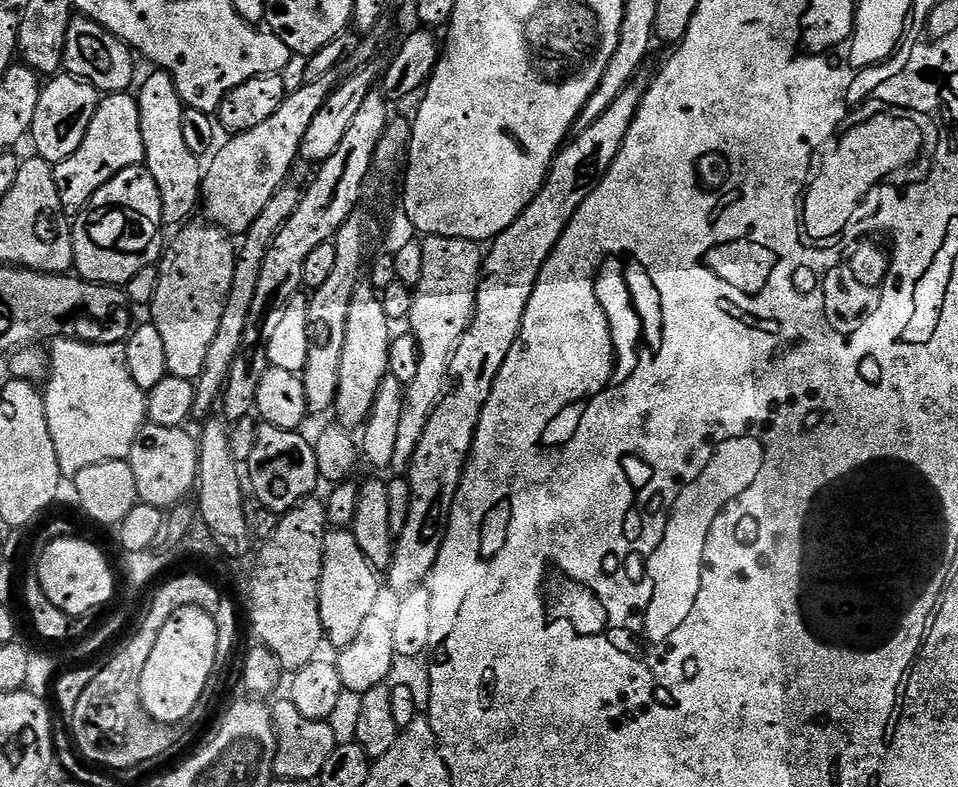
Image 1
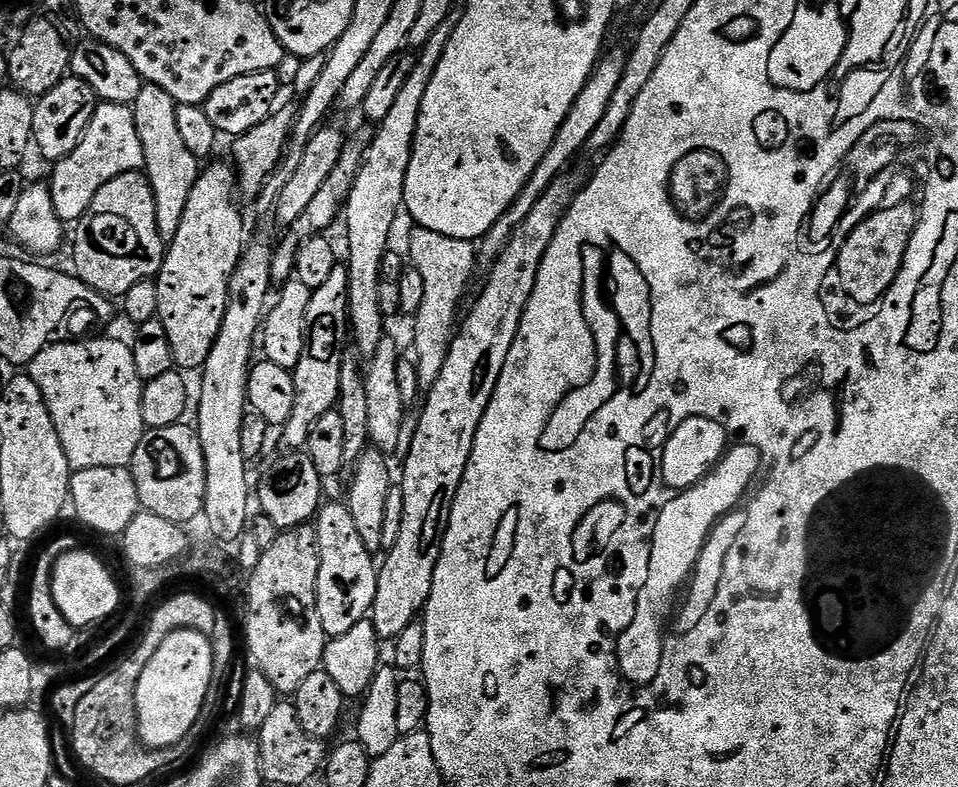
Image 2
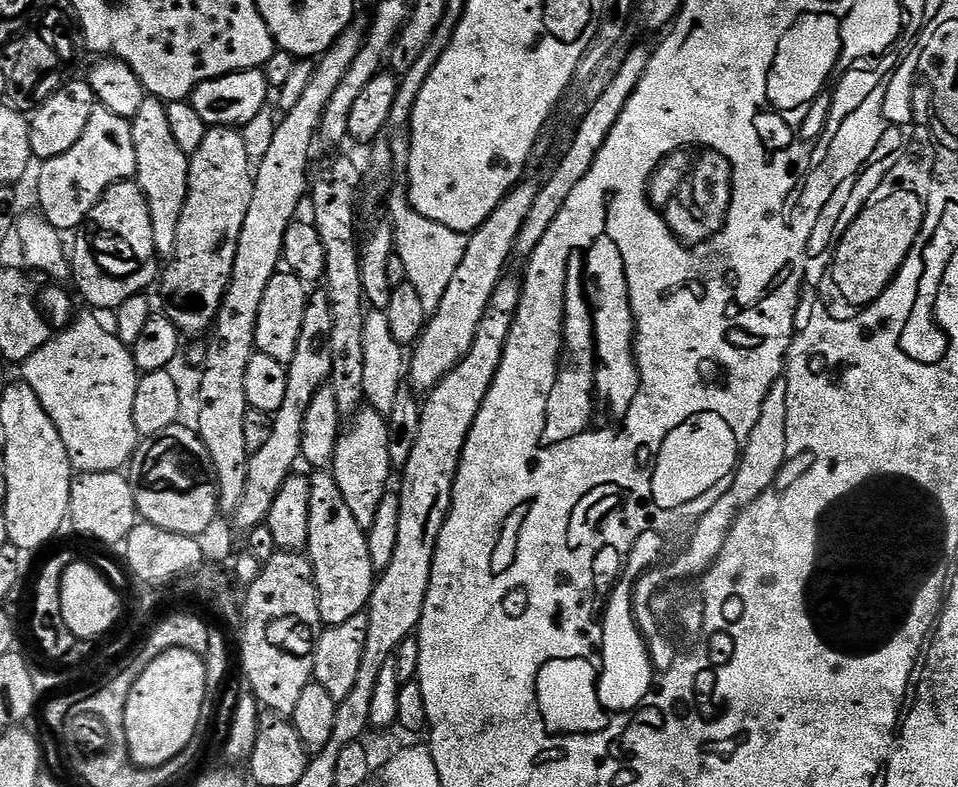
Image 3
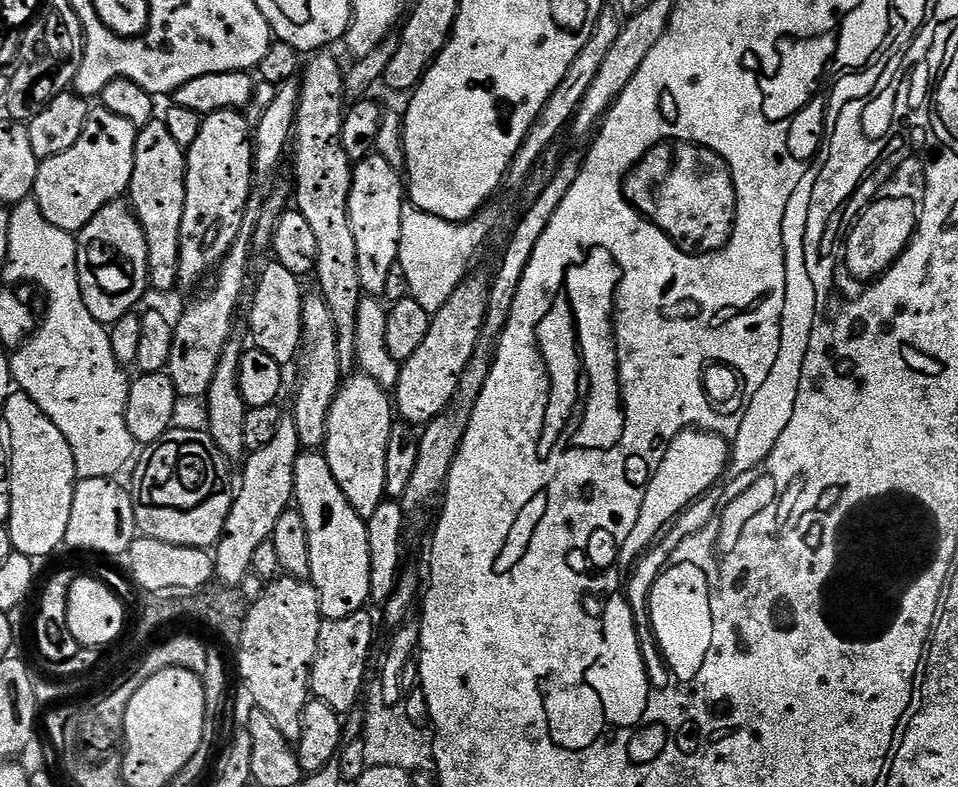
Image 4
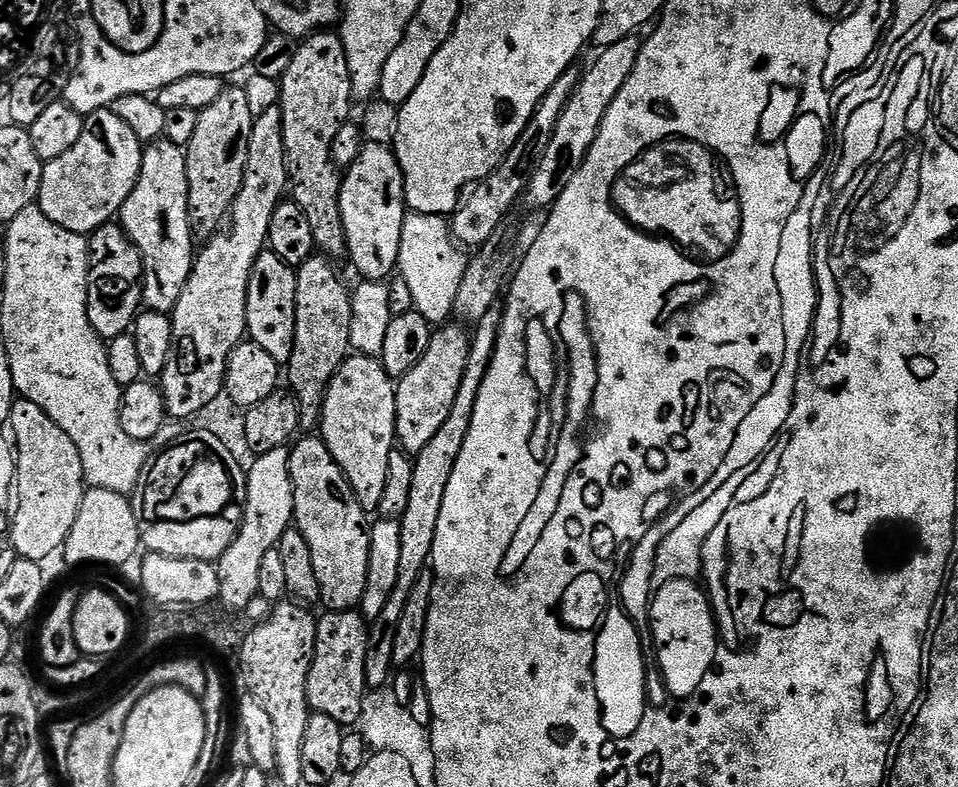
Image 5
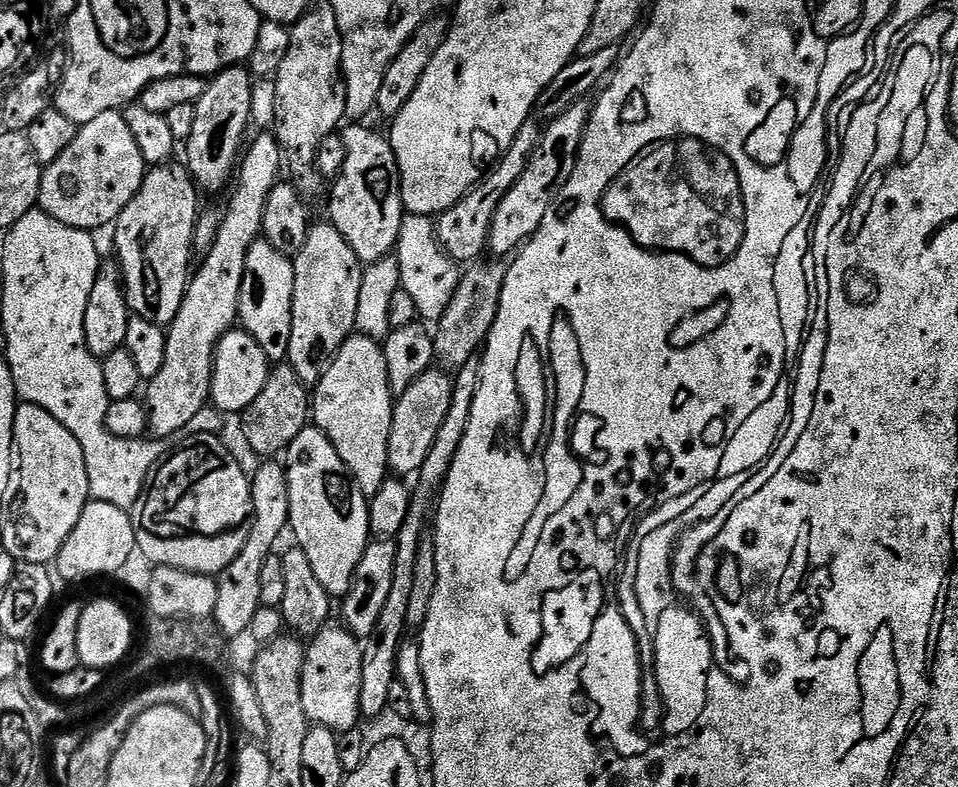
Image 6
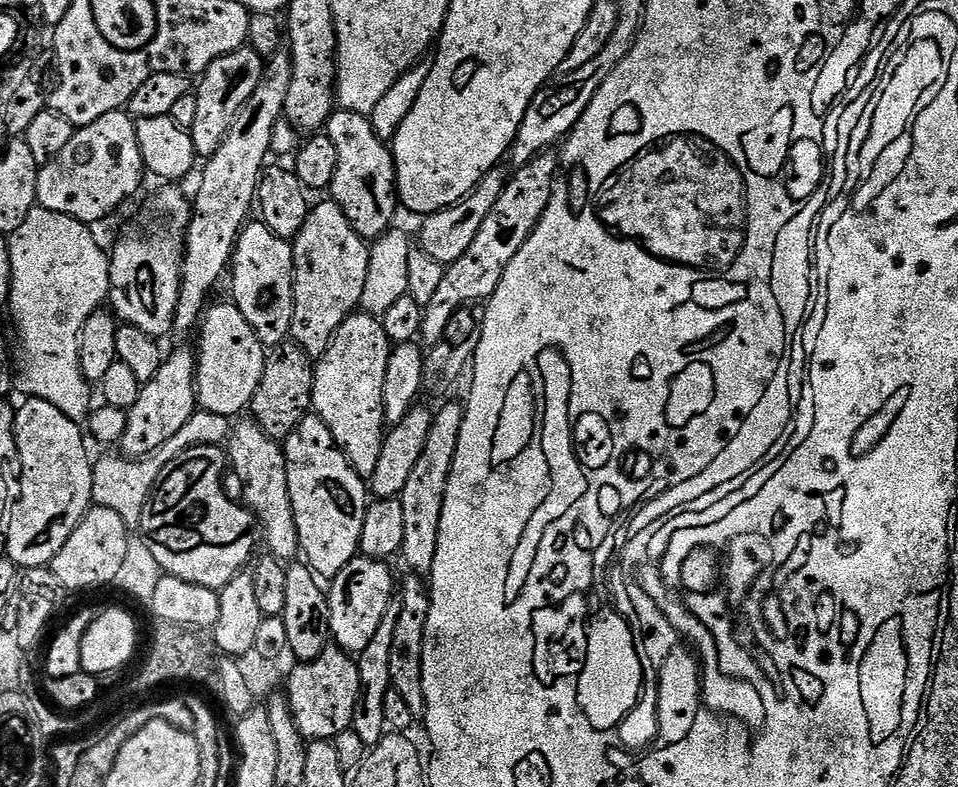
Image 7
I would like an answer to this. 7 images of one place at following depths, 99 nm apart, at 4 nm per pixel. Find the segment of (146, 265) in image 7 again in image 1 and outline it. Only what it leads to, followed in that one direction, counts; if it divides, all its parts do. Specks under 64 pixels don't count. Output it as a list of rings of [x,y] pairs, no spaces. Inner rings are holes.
[[[152,70],[141,82],[135,98],[142,122],[144,164],[154,174],[154,182],[158,182],[162,194],[162,218],[165,225],[183,225],[193,219],[192,211],[195,208],[197,211],[202,200],[202,160],[188,149],[182,138],[182,114],[186,105],[174,86],[174,78],[163,70]]]

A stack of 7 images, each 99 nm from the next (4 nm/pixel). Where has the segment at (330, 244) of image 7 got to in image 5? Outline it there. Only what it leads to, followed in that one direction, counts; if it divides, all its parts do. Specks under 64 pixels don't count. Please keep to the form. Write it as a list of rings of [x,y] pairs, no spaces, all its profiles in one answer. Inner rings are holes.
[[[313,254],[296,273],[294,350],[286,365],[286,384],[300,407],[300,426],[304,430],[319,425],[328,383],[350,355],[352,294],[349,285],[340,281],[332,264],[331,259]]]

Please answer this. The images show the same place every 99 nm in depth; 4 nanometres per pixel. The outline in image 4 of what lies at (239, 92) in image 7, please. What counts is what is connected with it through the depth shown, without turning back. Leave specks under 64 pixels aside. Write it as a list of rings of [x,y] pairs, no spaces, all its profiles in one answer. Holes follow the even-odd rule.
[[[222,110],[203,117],[198,138],[186,149],[186,206],[182,210],[178,281],[181,289],[194,287],[200,276],[211,277],[242,230],[244,211],[254,191],[254,132],[244,115],[240,110]]]

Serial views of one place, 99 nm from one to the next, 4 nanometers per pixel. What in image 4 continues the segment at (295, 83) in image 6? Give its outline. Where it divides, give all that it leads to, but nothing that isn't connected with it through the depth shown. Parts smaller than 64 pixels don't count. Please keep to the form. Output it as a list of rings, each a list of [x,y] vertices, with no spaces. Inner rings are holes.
[[[321,50],[315,54],[307,57],[308,65],[306,63],[302,68],[302,79],[300,80],[300,101],[298,102],[298,110],[296,111],[296,127],[294,129],[294,151],[292,156],[292,176],[296,179],[296,200],[294,196],[295,211],[302,214],[302,218],[306,218],[306,223],[310,225],[310,231],[314,233],[314,239],[318,241],[318,262],[316,263],[316,271],[314,273],[314,280],[320,283],[318,288],[319,295],[323,296],[326,306],[330,306],[330,314],[334,317],[334,330],[338,334],[338,354],[340,355],[340,370],[341,373],[348,374],[357,367],[356,351],[358,350],[358,306],[360,301],[365,299],[365,293],[362,288],[361,279],[358,276],[358,251],[355,246],[354,233],[351,230],[350,214],[348,213],[348,203],[350,202],[351,180],[353,172],[353,161],[349,160],[346,150],[342,146],[342,126],[344,125],[344,114],[346,111],[346,97],[344,95],[344,77],[346,75],[345,69],[340,69],[340,64],[331,56],[331,51]]]

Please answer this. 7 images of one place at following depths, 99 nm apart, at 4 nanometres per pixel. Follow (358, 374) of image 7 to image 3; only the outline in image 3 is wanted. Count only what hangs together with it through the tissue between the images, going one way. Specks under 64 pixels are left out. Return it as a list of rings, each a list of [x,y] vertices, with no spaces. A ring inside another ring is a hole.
[[[364,406],[351,417],[350,424],[352,429],[349,432],[347,429],[340,433],[330,471],[338,482],[338,490],[342,490],[346,498],[346,506],[350,506],[350,514],[354,514],[354,522],[367,530],[374,526],[374,518],[378,518],[378,506],[382,506],[382,498],[390,488],[388,479],[394,475],[390,462],[388,422],[381,412]]]

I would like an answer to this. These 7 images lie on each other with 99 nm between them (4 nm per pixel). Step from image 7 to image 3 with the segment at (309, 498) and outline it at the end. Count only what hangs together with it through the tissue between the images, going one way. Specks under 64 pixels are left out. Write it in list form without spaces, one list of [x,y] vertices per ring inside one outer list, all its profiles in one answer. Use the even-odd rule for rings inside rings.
[[[328,470],[313,471],[310,476],[310,538],[306,552],[316,575],[316,593],[320,599],[318,610],[325,625],[341,624],[354,618],[354,614],[367,609],[374,587],[374,569],[370,562],[368,537],[365,529],[360,528],[358,522],[354,522],[354,514],[350,514],[350,506],[346,506],[346,498],[342,490],[338,490],[338,482]]]

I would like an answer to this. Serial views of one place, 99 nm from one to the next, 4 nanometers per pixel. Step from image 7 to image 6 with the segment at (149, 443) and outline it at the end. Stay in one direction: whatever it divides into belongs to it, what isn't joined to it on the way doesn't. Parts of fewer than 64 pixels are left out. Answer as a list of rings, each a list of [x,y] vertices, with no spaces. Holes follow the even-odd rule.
[[[268,131],[254,136],[239,161],[238,175],[231,189],[232,198],[228,210],[223,211],[218,234],[210,250],[203,255],[200,269],[198,264],[191,273],[182,306],[172,323],[167,325],[166,358],[162,362],[162,370],[147,381],[146,403],[151,435],[179,437],[185,426],[194,419],[194,414],[209,407],[216,347],[227,332],[237,327],[242,278],[246,274],[246,254],[250,246],[261,239],[266,200],[270,198],[270,190],[274,190],[274,186],[282,180],[282,153],[275,135]]]

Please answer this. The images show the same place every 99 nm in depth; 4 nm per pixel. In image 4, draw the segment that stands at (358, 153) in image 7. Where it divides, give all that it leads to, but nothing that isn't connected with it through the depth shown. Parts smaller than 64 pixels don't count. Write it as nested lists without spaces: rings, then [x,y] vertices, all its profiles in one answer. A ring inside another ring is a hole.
[[[375,154],[359,161],[352,172],[350,202],[351,230],[354,233],[355,246],[358,251],[358,276],[361,279],[365,295],[372,298],[381,297],[386,288],[386,277],[390,274],[391,267],[399,261],[401,242],[401,216],[405,206],[406,190],[404,180],[399,172],[384,158]]]

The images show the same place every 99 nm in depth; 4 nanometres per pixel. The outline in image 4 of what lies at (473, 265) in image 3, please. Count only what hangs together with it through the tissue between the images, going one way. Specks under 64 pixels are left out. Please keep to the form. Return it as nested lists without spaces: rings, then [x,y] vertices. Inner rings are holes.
[[[469,274],[464,277],[458,290],[454,290],[450,298],[446,298],[446,306],[435,309],[430,330],[426,330],[426,342],[422,342],[422,346],[418,346],[418,350],[414,350],[414,354],[410,354],[410,358],[403,361],[400,366],[400,377],[394,389],[394,404],[401,421],[413,426],[426,426],[438,414],[442,414],[442,410],[446,410],[446,406],[454,398],[460,376],[474,354],[474,346],[478,346],[478,338],[482,334],[482,322],[486,322],[488,285],[487,279],[483,280],[480,276]]]

